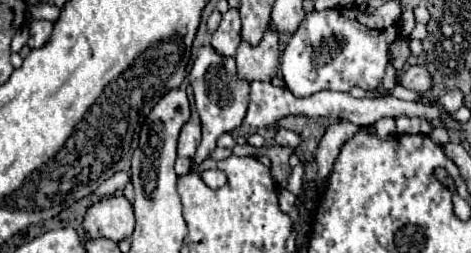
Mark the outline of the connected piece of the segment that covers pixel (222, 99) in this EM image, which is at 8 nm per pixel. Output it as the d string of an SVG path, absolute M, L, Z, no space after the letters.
M203 45L197 51L197 57L189 71L189 81L193 87L193 95L195 95L195 107L203 123L203 139L193 157L193 169L197 169L201 161L215 149L219 135L241 127L247 115L247 107L249 107L249 81L239 77L233 57L225 57L217 53L211 45Z

